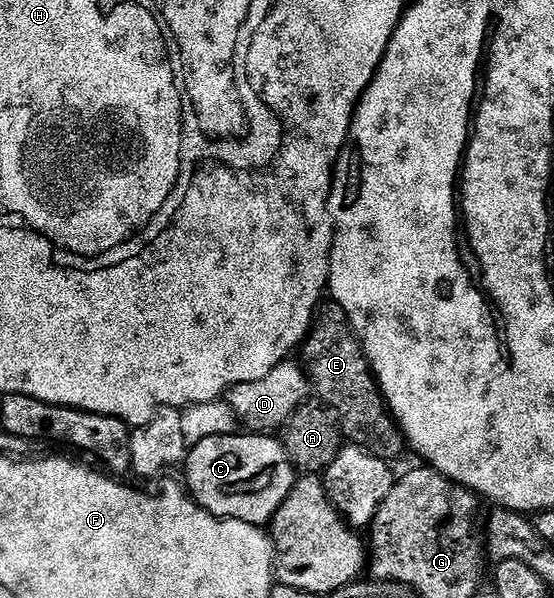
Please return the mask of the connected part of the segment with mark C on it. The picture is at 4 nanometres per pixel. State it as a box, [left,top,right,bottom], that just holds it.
[185,431,296,527]

